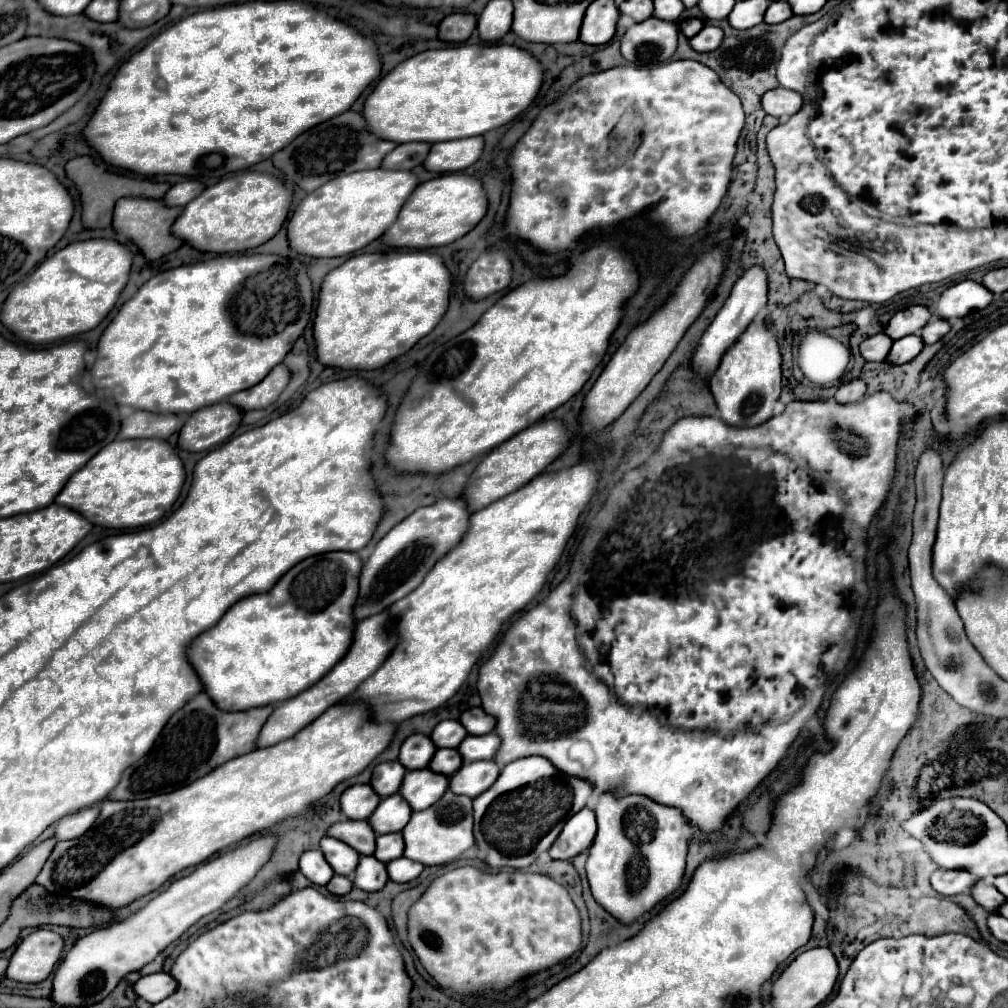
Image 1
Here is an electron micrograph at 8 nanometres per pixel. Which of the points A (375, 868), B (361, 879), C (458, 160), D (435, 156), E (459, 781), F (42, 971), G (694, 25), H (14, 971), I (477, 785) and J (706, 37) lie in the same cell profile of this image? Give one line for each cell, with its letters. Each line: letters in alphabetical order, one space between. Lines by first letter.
A B
C D
E I
F H
G
J

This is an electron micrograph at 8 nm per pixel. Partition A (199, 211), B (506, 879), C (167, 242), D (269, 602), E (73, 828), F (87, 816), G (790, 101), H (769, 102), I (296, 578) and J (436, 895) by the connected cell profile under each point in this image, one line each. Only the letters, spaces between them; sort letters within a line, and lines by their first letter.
A
B J
C
D I
E F
G H

